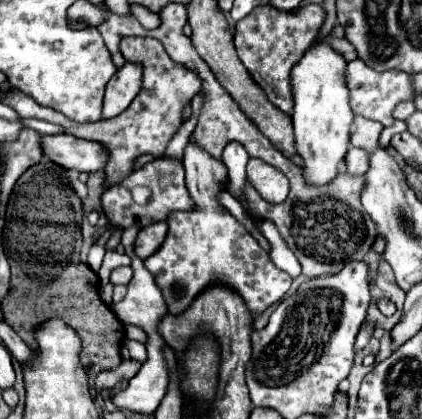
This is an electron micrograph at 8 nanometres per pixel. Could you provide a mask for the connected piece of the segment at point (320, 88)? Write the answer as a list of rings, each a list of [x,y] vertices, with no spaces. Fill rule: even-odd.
[[[330,36],[316,38],[304,56],[294,64],[290,72],[290,86],[292,86],[292,122],[294,122],[294,136],[298,154],[304,158],[304,176],[310,184],[326,184],[338,174],[338,166],[346,156],[350,144],[350,124],[354,120],[354,112],[350,108],[350,88],[346,84],[346,58],[330,46]]]

